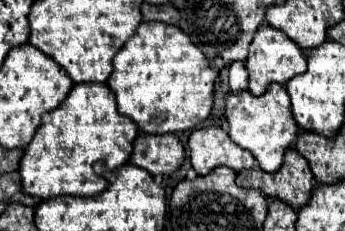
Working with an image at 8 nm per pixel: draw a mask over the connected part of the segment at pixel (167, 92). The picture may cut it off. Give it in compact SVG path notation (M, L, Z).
M142 22L136 34L114 56L114 72L108 78L116 94L118 112L130 116L146 134L192 130L212 110L216 72L204 52L178 26Z

